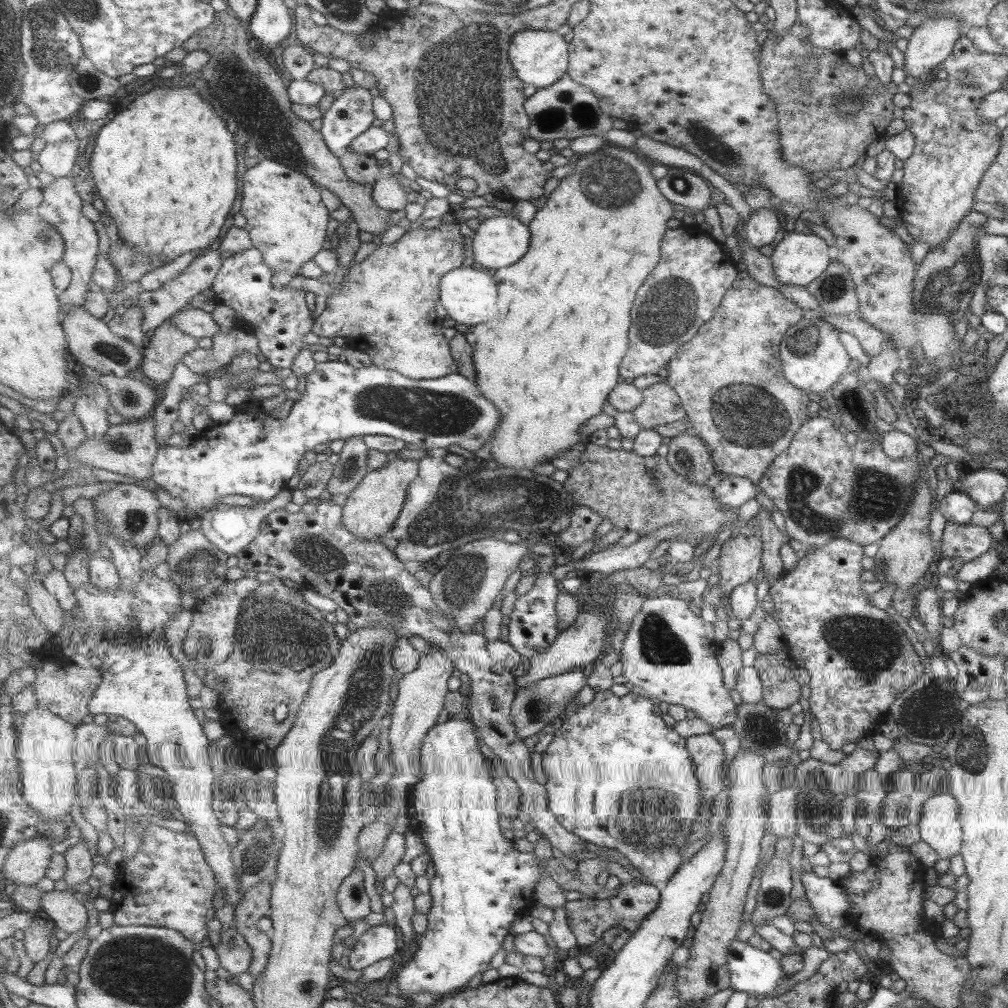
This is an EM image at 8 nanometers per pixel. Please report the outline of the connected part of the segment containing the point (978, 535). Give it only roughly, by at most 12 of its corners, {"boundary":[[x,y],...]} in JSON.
{"boundary":[[947,522],[941,558],[967,562],[993,546],[986,527]]}

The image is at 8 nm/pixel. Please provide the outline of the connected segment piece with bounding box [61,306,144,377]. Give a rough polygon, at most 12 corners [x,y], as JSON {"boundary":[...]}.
{"boundary":[[85,306],[62,325],[79,366],[127,377],[143,349],[119,337]]}

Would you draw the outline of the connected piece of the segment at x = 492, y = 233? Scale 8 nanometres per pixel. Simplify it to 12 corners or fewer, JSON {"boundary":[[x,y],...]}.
{"boundary":[[487,217],[472,237],[474,265],[496,272],[524,259],[531,229]]}

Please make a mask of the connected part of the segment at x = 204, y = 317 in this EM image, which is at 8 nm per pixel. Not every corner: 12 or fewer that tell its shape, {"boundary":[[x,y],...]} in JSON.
{"boundary":[[186,308],[170,320],[197,339],[213,339],[221,328],[212,314]]}

